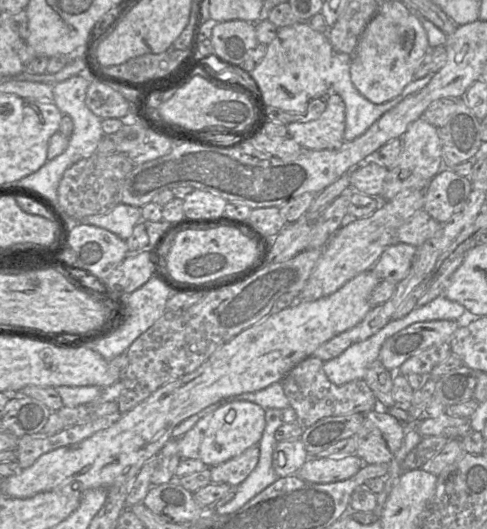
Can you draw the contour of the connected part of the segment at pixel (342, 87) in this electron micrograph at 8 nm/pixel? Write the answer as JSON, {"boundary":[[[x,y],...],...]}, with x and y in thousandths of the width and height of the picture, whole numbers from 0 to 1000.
{"boundary":[[[702,102],[702,113],[696,113],[696,123],[688,125],[688,153],[684,157],[684,170],[692,180],[696,180],[708,197],[708,248],[706,263],[708,267],[721,267],[739,255],[743,255],[768,231],[772,231],[791,212],[805,206],[825,189],[830,189],[840,180],[860,174],[869,168],[887,149],[889,140],[883,138],[858,151],[848,151],[838,161],[834,161],[821,180],[805,189],[791,195],[768,197],[745,183],[735,170],[725,161],[719,147],[719,123],[723,117],[725,104]]]}

